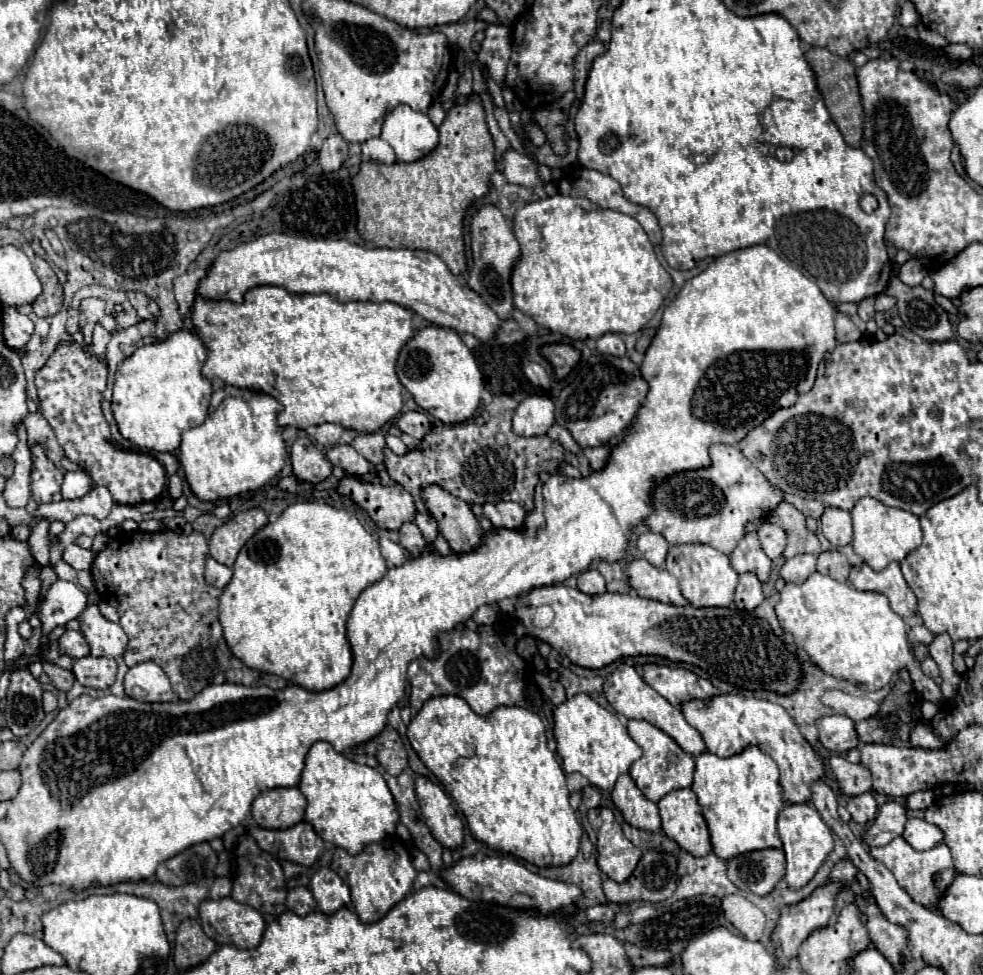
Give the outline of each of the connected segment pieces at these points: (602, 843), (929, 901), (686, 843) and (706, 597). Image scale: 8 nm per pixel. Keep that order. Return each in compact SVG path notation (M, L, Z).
M608 807L590 809L588 821L598 835L598 867L618 883L626 881L632 875L642 851L624 837L620 823Z
M902 836L897 837L891 843L884 847L872 847L870 855L884 864L886 869L892 871L892 875L896 877L898 885L922 907L930 909L930 911L938 911L938 901L946 895L950 883L954 881L956 867L952 861L952 853L948 849L948 845L938 845L934 849L926 851L914 850Z
M678 789L658 801L662 829L684 851L704 857L712 851L710 833L702 815L702 805L692 789Z
M674 545L666 557L666 569L680 581L682 595L692 607L730 607L734 601L734 589L738 585L738 573L732 569L728 555L704 545Z

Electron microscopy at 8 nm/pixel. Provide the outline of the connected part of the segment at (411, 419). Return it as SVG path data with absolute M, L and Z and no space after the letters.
M406 411L398 417L398 427L402 429L402 433L408 433L416 439L422 439L428 431L430 431L430 421L424 413L420 411Z

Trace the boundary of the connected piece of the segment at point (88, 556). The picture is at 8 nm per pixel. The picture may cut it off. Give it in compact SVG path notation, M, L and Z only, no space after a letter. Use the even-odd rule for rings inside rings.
M68 545L64 551L64 559L74 567L74 569L86 569L90 571L92 561L94 561L94 553L90 549L82 549L78 545Z

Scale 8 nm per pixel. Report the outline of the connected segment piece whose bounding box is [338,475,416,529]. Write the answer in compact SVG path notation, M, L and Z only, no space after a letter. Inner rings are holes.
M342 477L338 493L352 497L380 529L400 529L404 521L412 521L416 515L414 499L402 485L374 485L356 477Z

